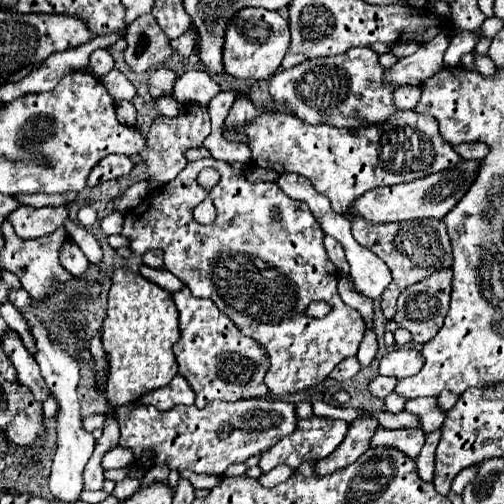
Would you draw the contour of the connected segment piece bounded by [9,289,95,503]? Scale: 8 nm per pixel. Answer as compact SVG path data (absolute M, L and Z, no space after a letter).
M13 289L9 291L9 301L29 319L31 323L31 331L35 335L37 341L37 363L41 367L41 375L45 377L57 405L57 437L59 437L59 447L53 459L53 467L51 467L51 475L49 475L49 489L51 495L59 501L67 501L67 503L75 503L81 497L83 491L83 469L95 449L95 439L91 433L87 433L81 427L81 415L79 415L79 397L77 397L77 383L79 383L79 363L75 359L71 359L67 355L67 351L61 345L55 345L55 339L51 335L49 329L45 329L43 325L39 325L35 321L35 315L31 313L31 297L25 289Z

